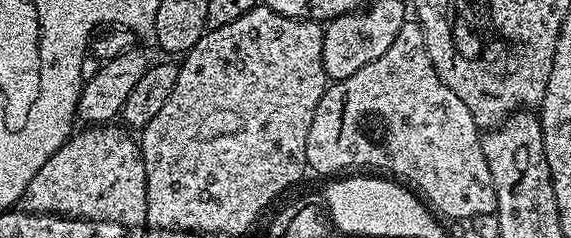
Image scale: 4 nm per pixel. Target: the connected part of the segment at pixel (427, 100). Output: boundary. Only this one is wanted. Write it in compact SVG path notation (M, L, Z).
M414 18L407 19L406 24L400 26L400 34L396 34L396 42L392 42L392 46L388 46L388 50L384 50L384 54L380 54L380 58L376 58L376 62L368 62L368 66L356 70L356 74L352 74L352 78L344 78L331 83L327 87L324 98L320 98L320 106L316 106L316 114L312 118L312 130L308 130L306 162L311 173L313 171L319 172L322 176L328 176L327 178L333 177L335 174L345 173L347 171L345 168L356 168L352 170L383 168L383 173L409 185L442 218L447 216L450 220L470 222L480 214L495 214L498 211L496 186L492 182L492 170L488 170L488 158L484 158L479 126L472 118L468 106L464 106L464 102L460 102L460 98L456 98L456 94L452 94L452 90L448 90L448 86L444 86L444 82L440 82L440 74L436 74L436 70L432 66L432 58L428 58L428 50L424 42L424 30L418 25L417 19Z

